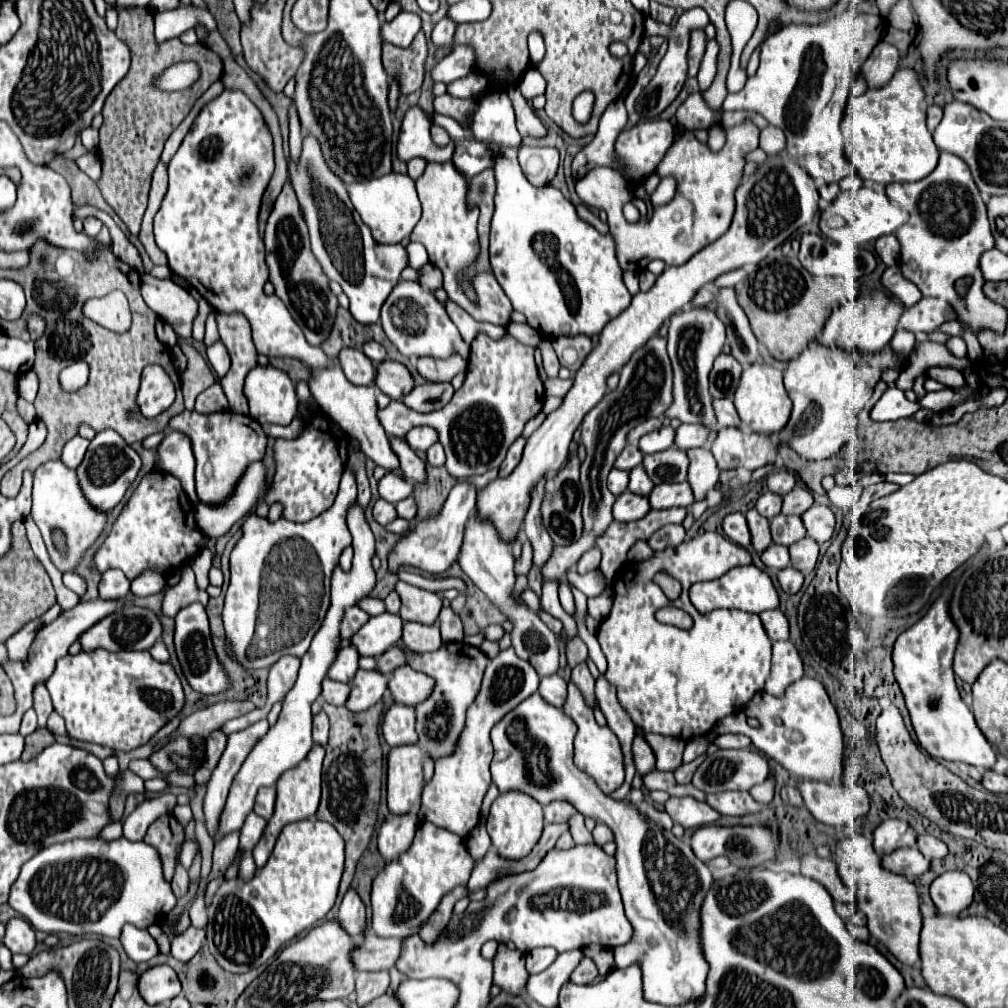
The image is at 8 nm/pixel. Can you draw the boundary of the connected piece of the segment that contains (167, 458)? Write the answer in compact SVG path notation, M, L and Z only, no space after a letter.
M170 431L164 441L158 445L158 465L164 473L170 473L180 479L188 499L194 505L200 502L195 489L195 457L192 457L190 439L184 433Z

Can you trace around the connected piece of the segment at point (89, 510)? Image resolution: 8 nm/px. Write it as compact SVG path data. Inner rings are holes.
M48 461L48 463L44 463L42 467L36 469L32 501L34 501L32 503L32 517L42 531L42 537L44 537L44 543L48 547L50 559L54 559L54 565L62 573L74 571L78 567L78 563L82 561L84 553L94 545L94 541L100 537L100 531L106 527L108 513L98 511L98 509L94 509L94 505L90 505L90 501L86 499L86 495L82 495L82 489L78 487L78 477L62 461ZM52 527L60 527L66 535L68 557L64 557L64 559L52 545L52 537L50 537Z

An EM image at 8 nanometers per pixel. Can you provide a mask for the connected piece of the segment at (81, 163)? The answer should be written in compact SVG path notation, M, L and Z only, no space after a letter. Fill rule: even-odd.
M88 152L76 161L77 165L96 182L101 177L101 162L99 157Z

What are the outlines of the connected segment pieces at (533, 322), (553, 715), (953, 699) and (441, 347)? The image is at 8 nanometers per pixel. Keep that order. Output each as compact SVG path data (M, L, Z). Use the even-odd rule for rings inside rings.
M516 145L516 147L500 147L500 155L496 159L496 195L494 195L494 203L496 203L496 211L494 211L494 217L492 217L492 231L490 231L490 265L492 265L492 271L500 283L500 287L504 289L504 293L508 295L508 299L512 301L514 305L514 311L520 311L526 315L528 319L528 325L534 327L536 331L544 333L546 337L558 337L558 335L578 335L578 333L584 333L584 335L598 335L602 331L602 327L614 319L616 315L620 315L628 305L630 305L630 299L632 295L628 293L624 281L622 281L622 269L618 267L618 257L616 257L616 241L614 241L614 235L612 233L606 233L602 235L600 231L596 231L590 223L582 221L576 213L576 207L562 195L560 189L552 187L552 185L542 185L542 187L534 187L520 163L518 163L518 151L520 151L522 145Z
M538 693L530 695L522 701L516 709L512 709L494 729L492 729L492 745L494 745L494 759L490 765L492 783L498 787L500 793L520 791L534 797L540 805L552 803L554 799L568 801L574 805L582 815L592 817L598 823L608 825L616 835L616 869L618 869L618 885L624 901L624 911L628 921L634 927L634 935L626 945L613 949L614 965L617 969L638 965L642 971L642 985L644 985L644 999L650 1003L660 1003L666 1007L690 1003L700 999L706 991L706 975L708 965L702 957L702 937L700 937L700 907L706 899L706 891L710 891L714 879L706 863L702 863L694 851L676 839L670 831L664 831L656 825L646 823L646 819L638 813L638 809L624 801L614 801L604 795L592 779L588 779L572 761L572 739L576 735L576 723L556 707L550 707Z
M948 593L936 599L928 613L896 639L892 651L894 675L904 693L916 737L932 757L968 763L980 769L992 769L996 763L996 749L986 741L986 737L978 729L974 715L962 701L954 681L952 659L956 643L958 627L954 627L954 619L950 619Z
M402 281L394 287L392 295L382 305L380 321L384 327L386 337L398 347L398 351L406 357L448 357L452 353L460 353L462 357L468 355L468 345L462 341L456 325L450 321L444 305L420 283L416 281Z

